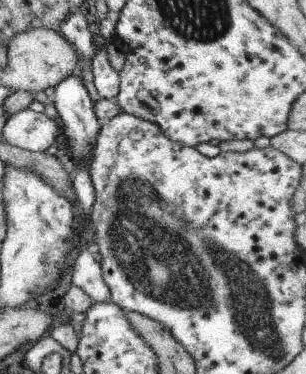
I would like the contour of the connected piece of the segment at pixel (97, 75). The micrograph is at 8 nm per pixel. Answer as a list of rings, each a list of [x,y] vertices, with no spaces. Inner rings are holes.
[[[95,40],[96,50],[90,59],[92,82],[99,98],[114,99],[118,94],[119,73],[114,71],[106,58],[106,48],[99,40]]]

